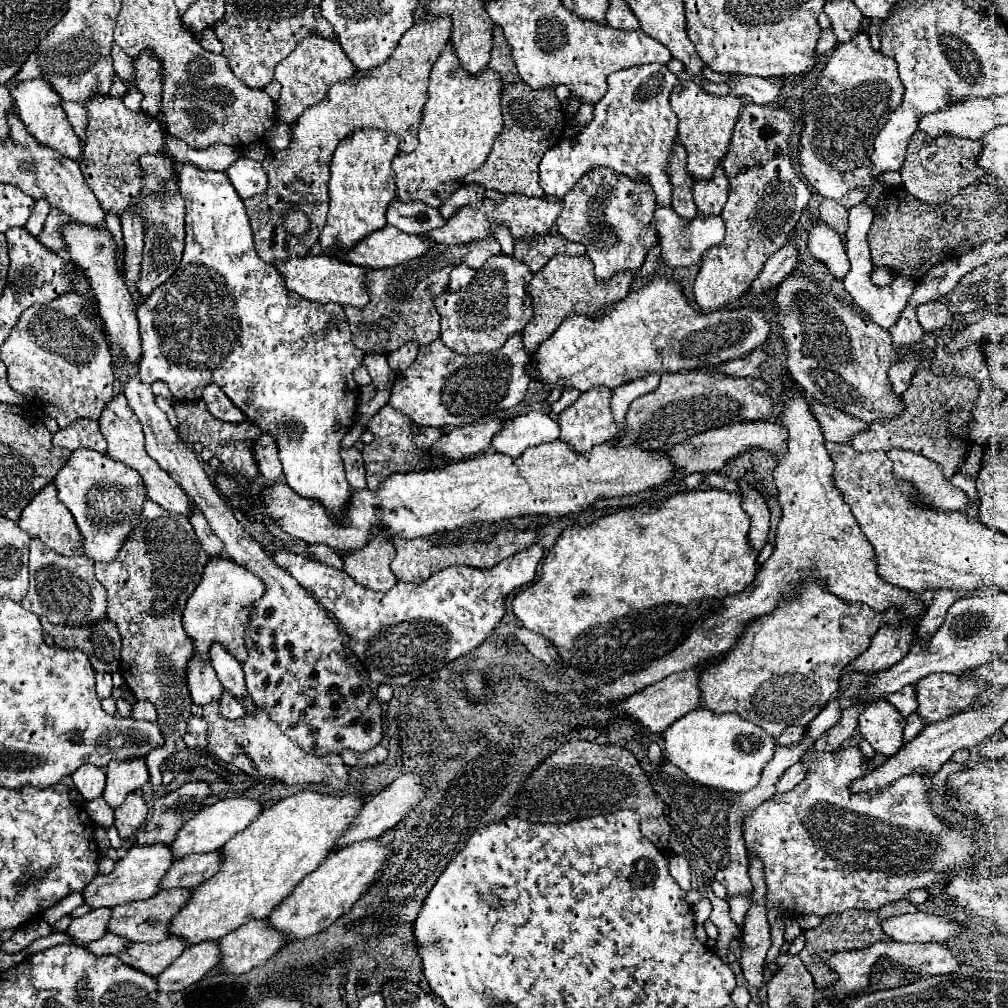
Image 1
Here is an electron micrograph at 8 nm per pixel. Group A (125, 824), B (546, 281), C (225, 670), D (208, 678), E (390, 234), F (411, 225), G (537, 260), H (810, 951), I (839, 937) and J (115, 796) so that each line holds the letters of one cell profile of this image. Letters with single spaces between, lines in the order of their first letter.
A
B
C
D
E
F
G
H I
J

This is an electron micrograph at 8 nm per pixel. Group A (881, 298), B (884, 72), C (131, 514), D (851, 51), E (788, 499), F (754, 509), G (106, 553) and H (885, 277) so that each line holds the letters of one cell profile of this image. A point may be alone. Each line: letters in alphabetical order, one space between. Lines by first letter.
A
B D
C G
E
F
H

